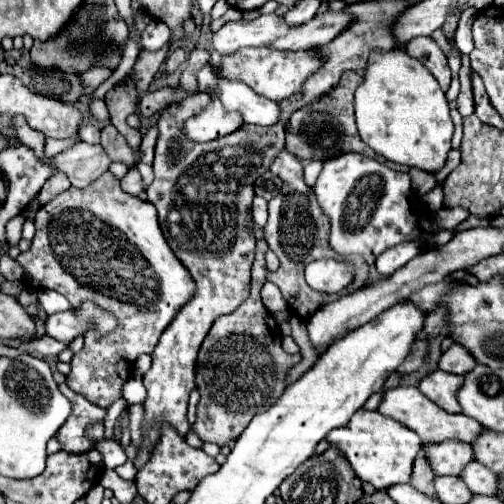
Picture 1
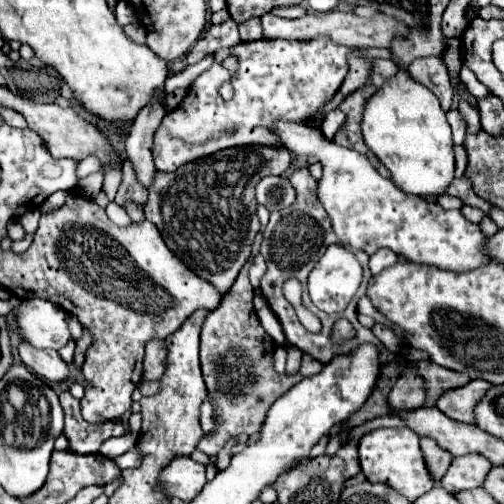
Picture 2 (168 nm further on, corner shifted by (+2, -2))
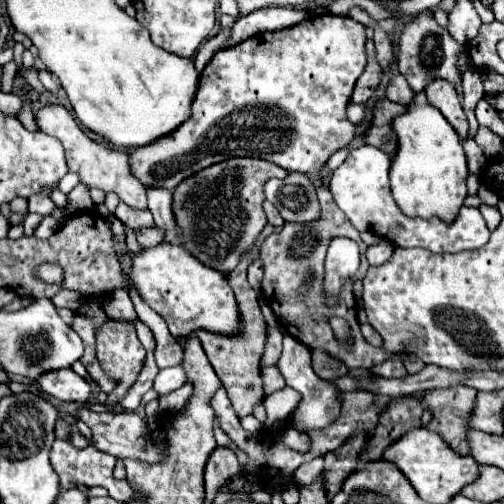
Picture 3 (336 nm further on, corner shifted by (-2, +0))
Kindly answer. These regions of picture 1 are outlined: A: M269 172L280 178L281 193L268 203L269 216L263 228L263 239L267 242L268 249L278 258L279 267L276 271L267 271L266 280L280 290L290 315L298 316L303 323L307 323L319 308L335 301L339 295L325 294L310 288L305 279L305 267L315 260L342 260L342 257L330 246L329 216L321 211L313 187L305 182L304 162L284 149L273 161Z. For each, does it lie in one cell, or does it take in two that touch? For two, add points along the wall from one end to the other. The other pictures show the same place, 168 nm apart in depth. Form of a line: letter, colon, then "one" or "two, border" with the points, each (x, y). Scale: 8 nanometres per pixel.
A: one

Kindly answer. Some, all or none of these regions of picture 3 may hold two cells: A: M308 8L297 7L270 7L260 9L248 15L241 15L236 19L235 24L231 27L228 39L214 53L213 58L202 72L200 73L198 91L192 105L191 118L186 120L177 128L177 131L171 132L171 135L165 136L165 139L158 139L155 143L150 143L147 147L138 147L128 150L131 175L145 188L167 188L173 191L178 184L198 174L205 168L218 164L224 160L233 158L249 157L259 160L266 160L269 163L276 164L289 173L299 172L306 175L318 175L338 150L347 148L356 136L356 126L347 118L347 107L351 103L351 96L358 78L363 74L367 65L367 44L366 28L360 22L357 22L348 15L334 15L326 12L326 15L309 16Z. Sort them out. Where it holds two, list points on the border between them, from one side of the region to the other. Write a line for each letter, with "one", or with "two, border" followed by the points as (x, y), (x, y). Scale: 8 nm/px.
A: two, border (309, 16), (293, 26), (273, 31), (263, 31), (251, 35), (234, 45), (223, 48)

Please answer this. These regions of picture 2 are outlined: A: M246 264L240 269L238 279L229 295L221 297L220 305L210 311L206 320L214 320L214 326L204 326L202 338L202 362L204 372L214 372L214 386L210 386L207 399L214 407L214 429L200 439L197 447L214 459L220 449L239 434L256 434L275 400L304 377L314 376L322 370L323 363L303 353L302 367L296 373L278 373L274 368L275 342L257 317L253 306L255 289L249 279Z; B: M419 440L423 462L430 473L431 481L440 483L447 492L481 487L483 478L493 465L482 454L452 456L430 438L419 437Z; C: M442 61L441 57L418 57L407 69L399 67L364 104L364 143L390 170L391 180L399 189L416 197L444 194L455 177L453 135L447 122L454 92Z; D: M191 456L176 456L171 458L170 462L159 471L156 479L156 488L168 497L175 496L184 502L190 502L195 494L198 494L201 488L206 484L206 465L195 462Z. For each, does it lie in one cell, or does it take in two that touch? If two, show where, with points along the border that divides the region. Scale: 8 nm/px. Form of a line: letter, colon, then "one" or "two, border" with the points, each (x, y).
A: one
B: two, border (453, 456), (449, 466), (439, 480), (440, 482)
C: two, border (407, 68), (412, 75), (437, 97), (437, 100), (446, 111)
D: one

